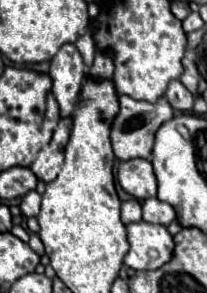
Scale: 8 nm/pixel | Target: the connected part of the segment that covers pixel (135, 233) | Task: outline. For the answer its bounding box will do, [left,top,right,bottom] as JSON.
[125,221,175,271]

